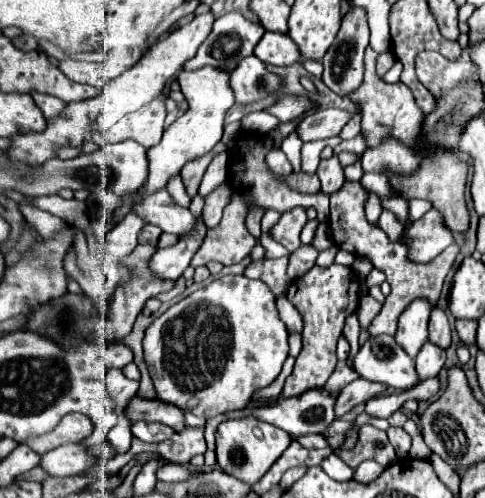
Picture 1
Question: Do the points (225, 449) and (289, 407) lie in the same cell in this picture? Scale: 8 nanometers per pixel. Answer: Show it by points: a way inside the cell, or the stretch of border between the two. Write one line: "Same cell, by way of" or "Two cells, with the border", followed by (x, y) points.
Two cells, with the border (215, 451), (218, 426), (226, 420), (257, 418), (272, 424), (272, 426), (281, 428), (293, 439)

